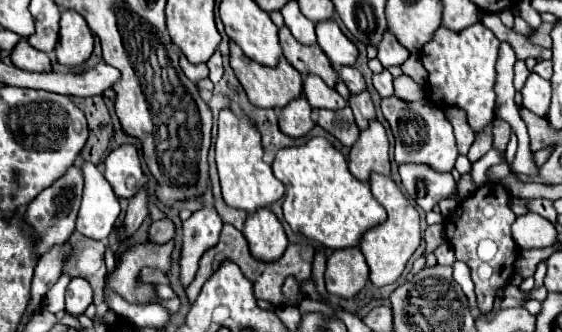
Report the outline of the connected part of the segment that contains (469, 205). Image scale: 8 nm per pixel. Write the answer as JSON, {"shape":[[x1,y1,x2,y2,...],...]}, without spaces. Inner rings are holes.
{"shape":[[483,184,473,196,465,198,457,212,445,222,445,236,453,246,455,258,463,260,471,270,475,284,475,298,481,310,491,310,495,302,495,290,503,288,513,276,513,264,517,260,517,246,511,238,511,224,515,214,509,208,511,196,503,184]]}

